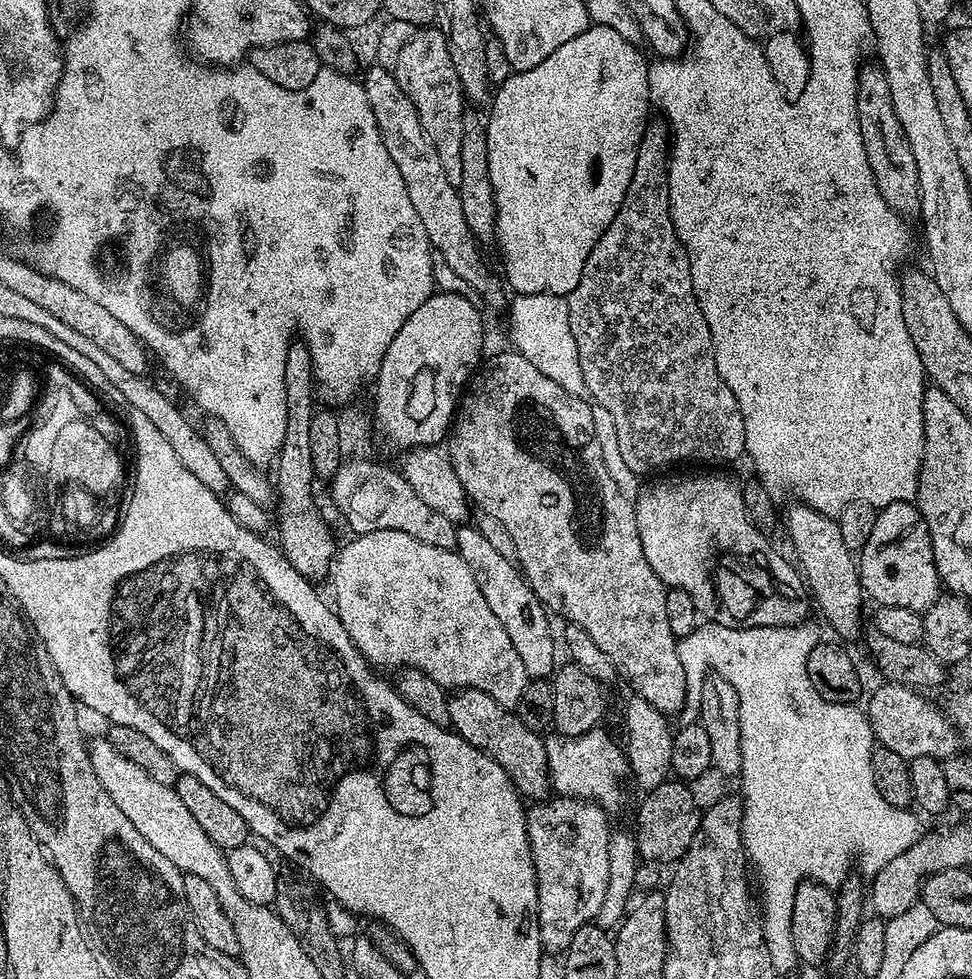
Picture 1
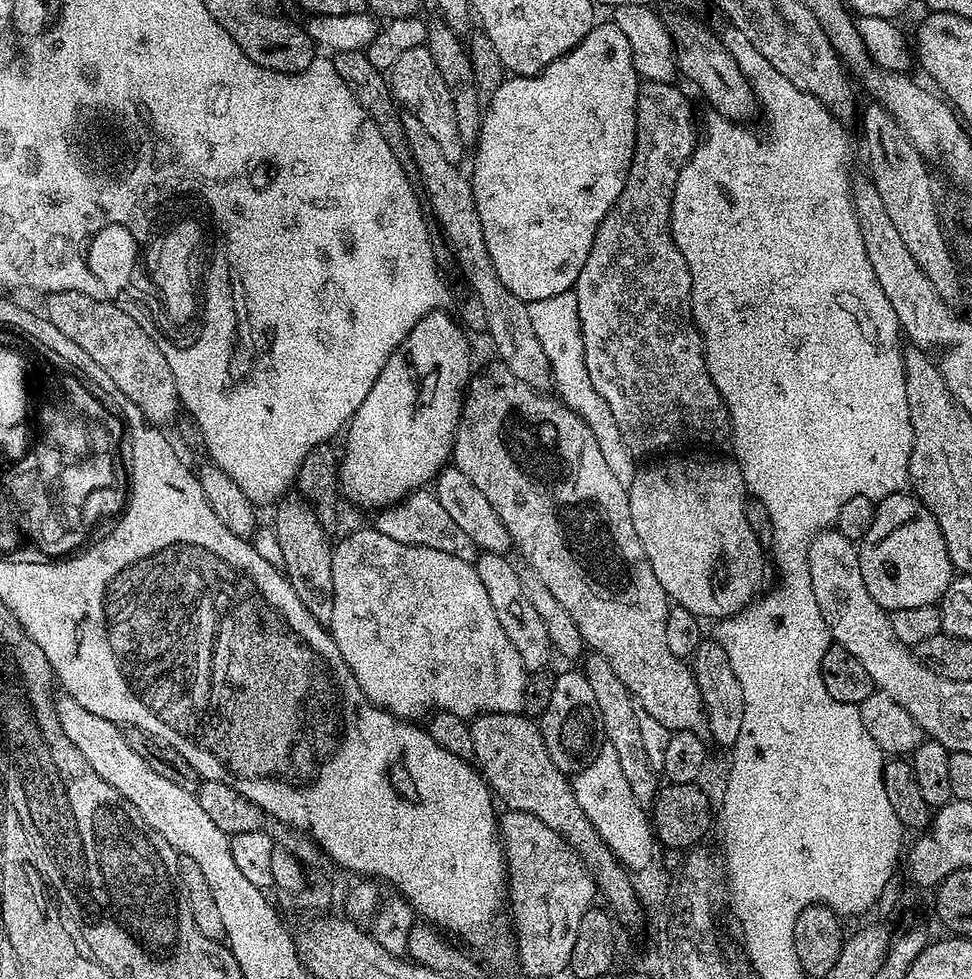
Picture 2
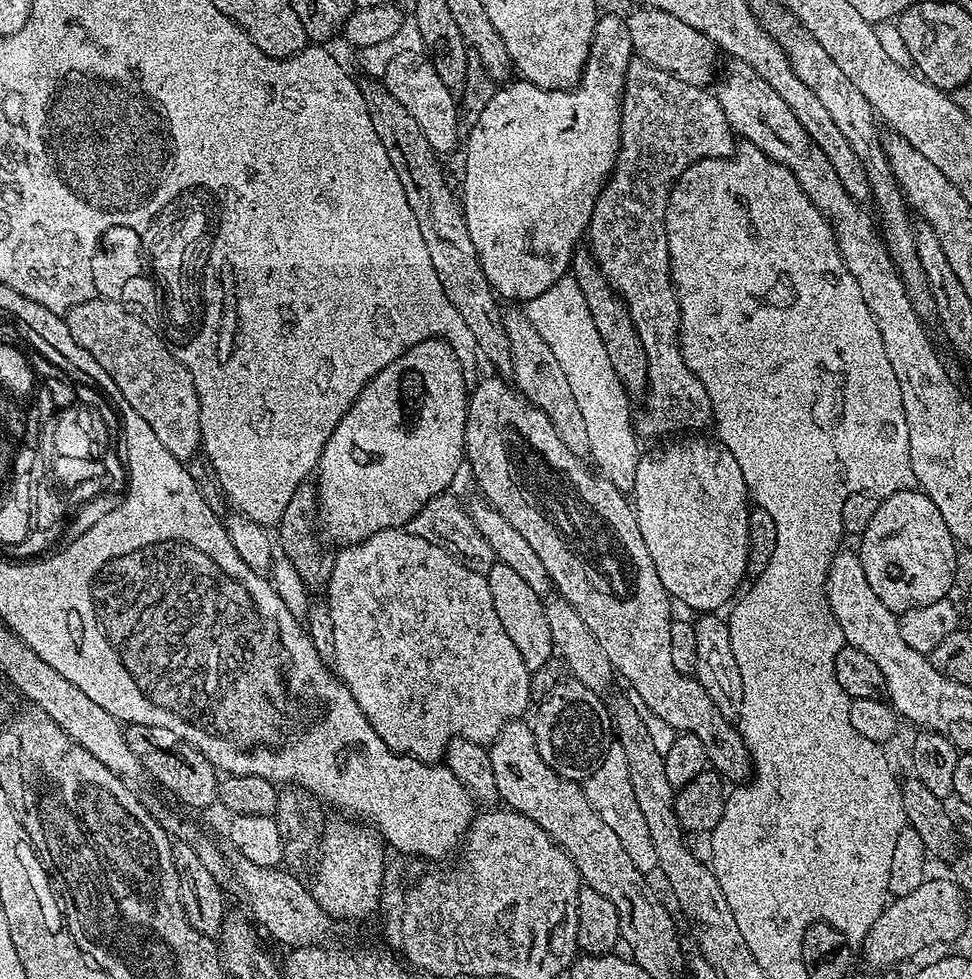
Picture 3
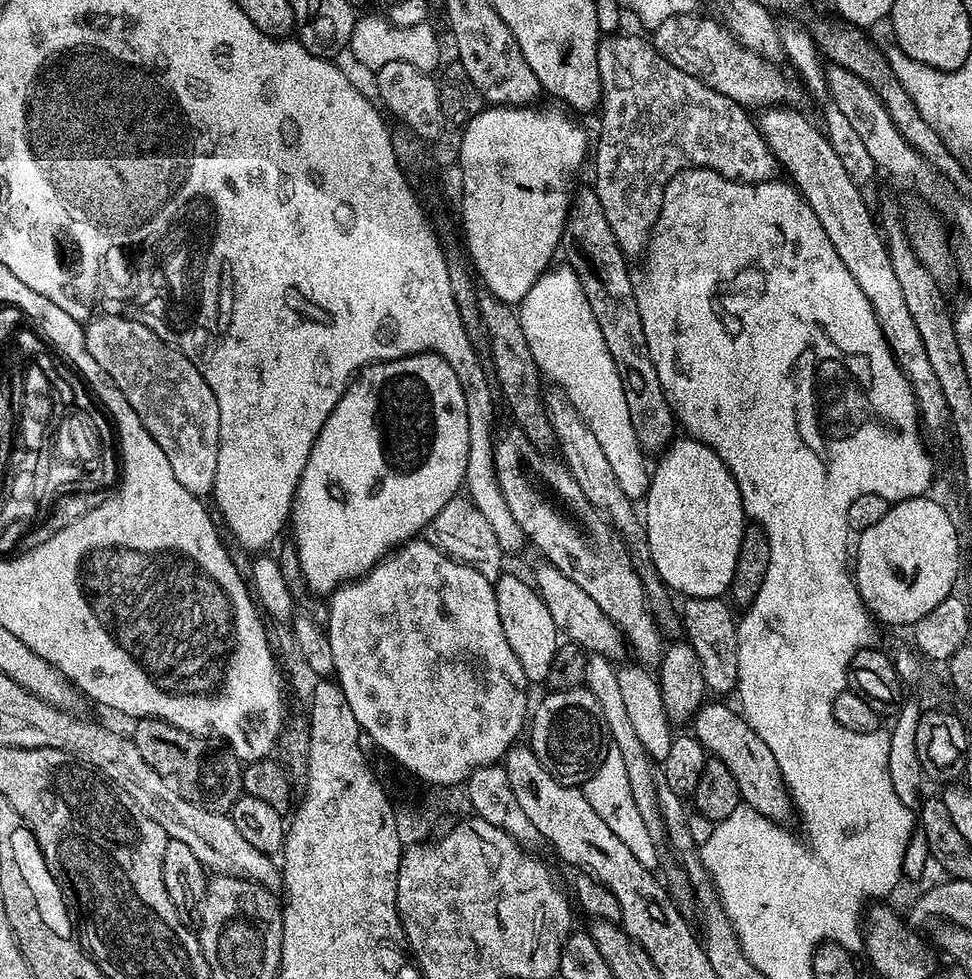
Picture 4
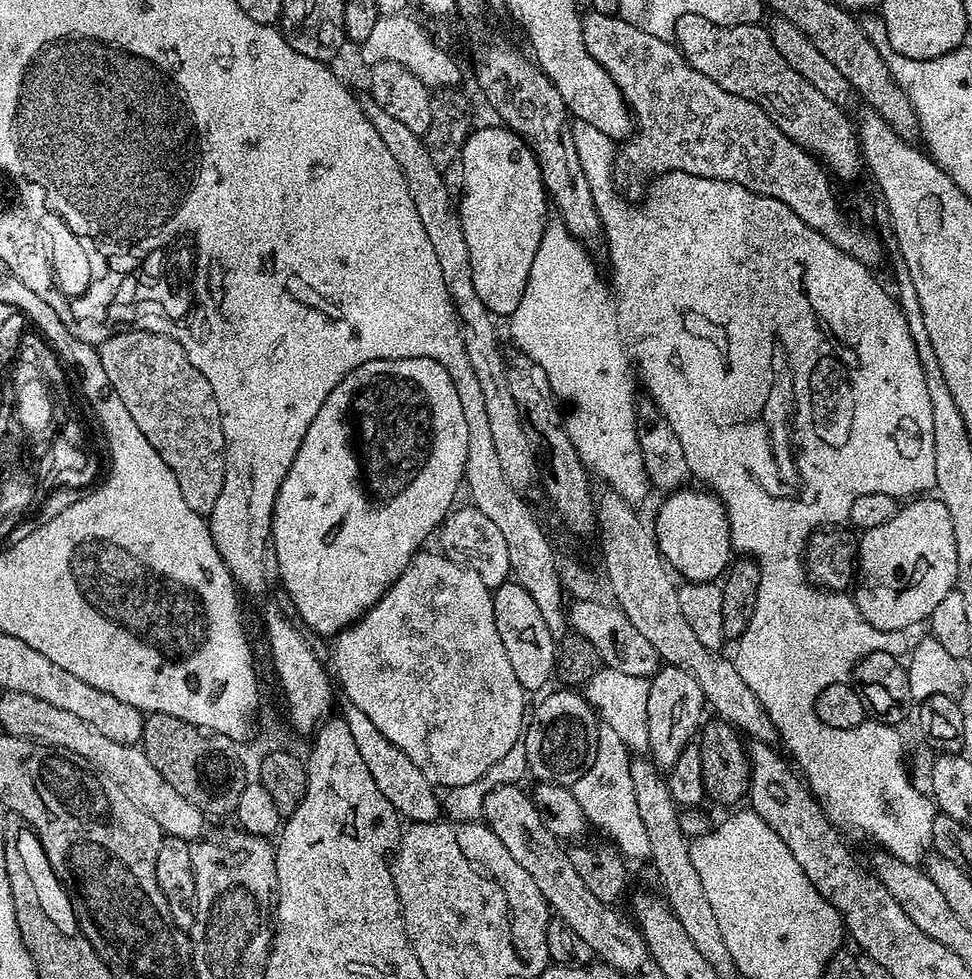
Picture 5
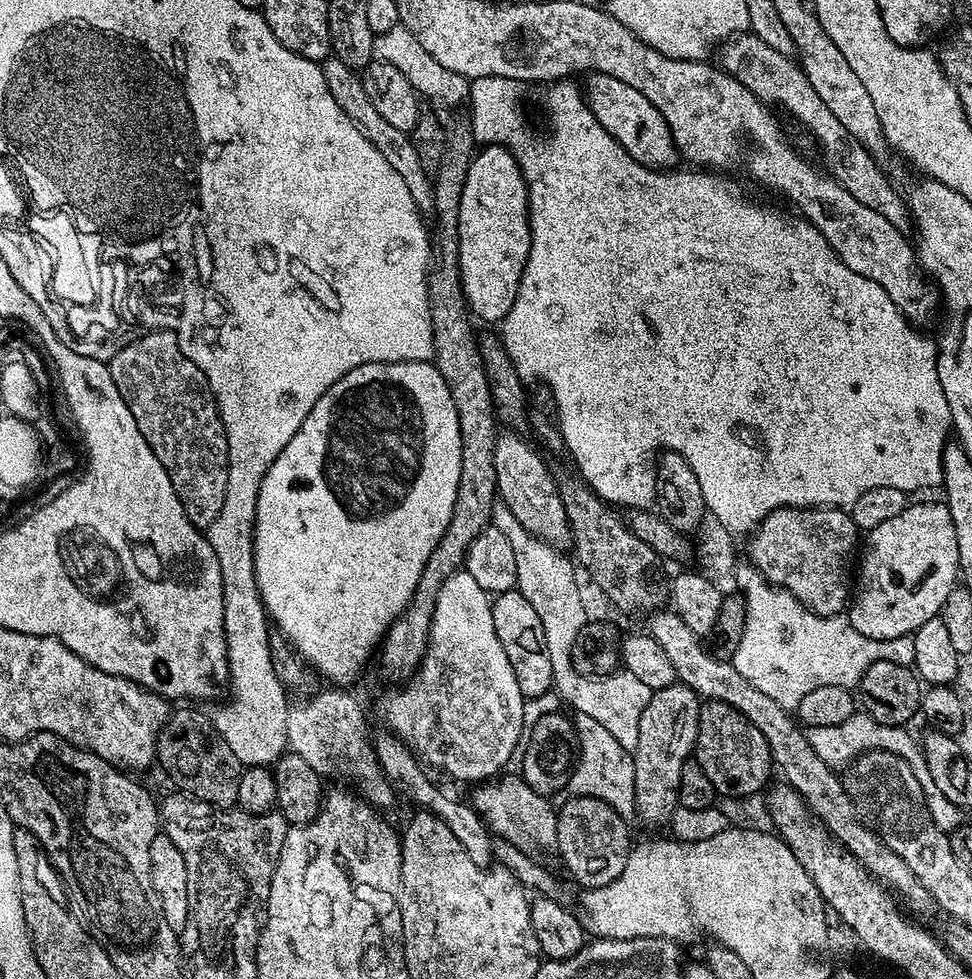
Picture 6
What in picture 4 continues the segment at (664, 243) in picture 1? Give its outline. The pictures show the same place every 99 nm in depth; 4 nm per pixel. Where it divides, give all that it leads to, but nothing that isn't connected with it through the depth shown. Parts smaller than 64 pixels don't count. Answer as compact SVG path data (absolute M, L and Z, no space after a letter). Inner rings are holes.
M608 34L601 39L598 46L598 70L600 71L600 81L602 82L602 98L598 109L600 116L600 137L594 140L594 160L596 156L596 181L594 187L598 194L598 202L602 202L602 211L606 214L606 222L610 222L610 230L614 232L614 238L618 246L624 251L625 257L643 257L648 247L648 237L652 227L656 225L658 214L662 210L662 198L667 189L670 178L674 178L680 172L685 172L688 168L709 168L718 174L722 174L727 180L740 180L744 184L761 184L764 180L772 180L775 172L778 172L778 165L770 146L762 138L760 125L755 119L750 117L749 109L744 105L734 102L730 97L723 96L708 88L696 76L686 74L686 70L678 70L665 58L664 53L653 46L651 39L640 36L624 36L625 34Z

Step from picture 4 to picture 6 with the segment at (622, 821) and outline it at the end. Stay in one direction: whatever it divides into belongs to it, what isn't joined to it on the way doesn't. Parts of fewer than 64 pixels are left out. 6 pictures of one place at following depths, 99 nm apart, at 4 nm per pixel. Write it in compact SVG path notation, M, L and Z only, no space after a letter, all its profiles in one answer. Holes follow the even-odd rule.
M581 712L575 713L576 743L578 755L574 760L572 776L567 791L574 796L593 796L606 802L624 820L636 816L636 795L634 794L634 762L632 753L627 752L599 722L594 722Z

